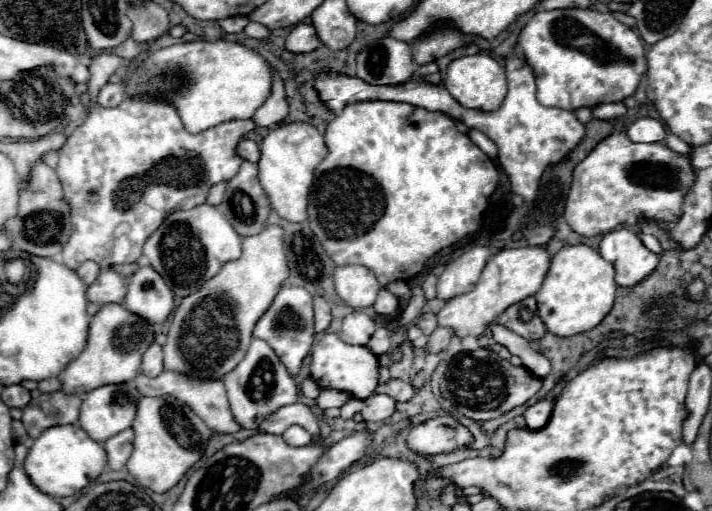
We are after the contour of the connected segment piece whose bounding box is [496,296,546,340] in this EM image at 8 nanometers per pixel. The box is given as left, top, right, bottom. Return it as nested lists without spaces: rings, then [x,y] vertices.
[[[534,296],[512,304],[502,316],[496,318],[500,326],[506,326],[508,330],[520,334],[526,340],[540,340],[546,334],[546,326],[542,324],[538,312],[536,312],[536,300]]]

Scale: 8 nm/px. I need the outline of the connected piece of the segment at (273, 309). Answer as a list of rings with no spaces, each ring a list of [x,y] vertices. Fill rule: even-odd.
[[[282,286],[276,294],[272,306],[264,312],[264,316],[258,320],[254,328],[254,336],[266,340],[278,358],[286,364],[288,372],[294,376],[306,354],[310,352],[312,340],[314,340],[314,314],[312,314],[312,294],[306,292],[306,288],[298,286]]]

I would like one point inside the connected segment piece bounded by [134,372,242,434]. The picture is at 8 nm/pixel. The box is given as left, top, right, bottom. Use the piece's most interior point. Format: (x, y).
(209, 400)

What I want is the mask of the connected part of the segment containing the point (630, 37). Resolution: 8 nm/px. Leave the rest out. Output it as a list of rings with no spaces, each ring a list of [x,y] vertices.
[[[584,8],[536,12],[519,34],[517,44],[526,62],[530,62],[530,66],[534,68],[538,102],[544,106],[576,110],[582,106],[594,108],[606,102],[624,102],[638,92],[638,86],[648,72],[648,60],[640,36],[632,28],[612,18],[612,14],[608,12]]]

